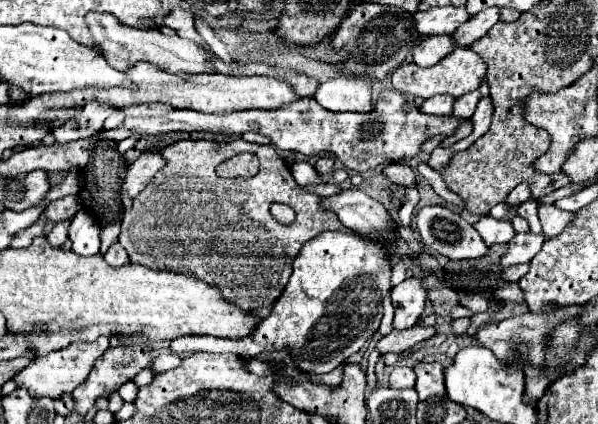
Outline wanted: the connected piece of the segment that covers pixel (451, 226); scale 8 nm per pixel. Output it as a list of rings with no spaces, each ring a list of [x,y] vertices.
[[[425,206],[417,214],[421,242],[453,260],[477,258],[487,252],[483,238],[475,228],[447,206]]]

